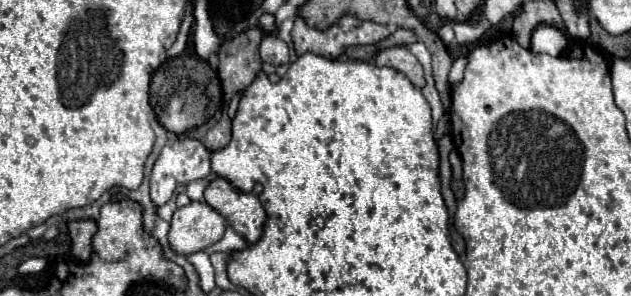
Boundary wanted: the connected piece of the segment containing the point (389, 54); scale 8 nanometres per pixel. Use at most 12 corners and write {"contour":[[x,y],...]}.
{"contour":[[407,47],[377,53],[375,63],[405,73],[415,87],[425,85],[423,69]]}

